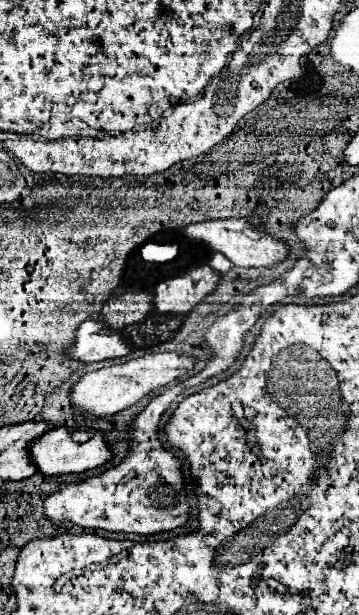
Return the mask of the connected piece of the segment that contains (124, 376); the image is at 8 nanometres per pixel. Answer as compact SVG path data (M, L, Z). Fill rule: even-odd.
M156 353L156 355L144 355L138 359L130 359L126 363L118 363L118 365L110 365L110 367L86 373L72 389L70 399L82 415L110 417L118 411L138 403L148 393L182 377L186 371L190 371L194 367L194 363L196 363L194 357L180 355L180 353Z

